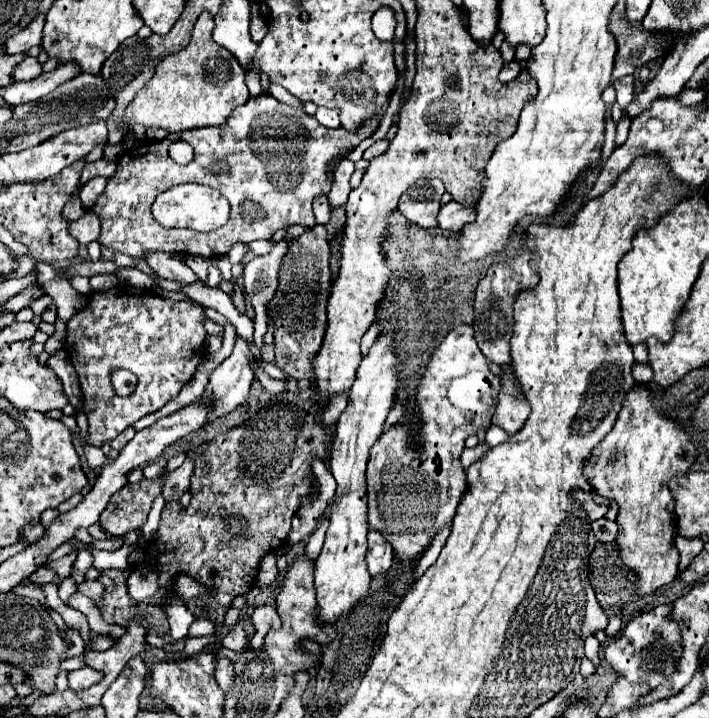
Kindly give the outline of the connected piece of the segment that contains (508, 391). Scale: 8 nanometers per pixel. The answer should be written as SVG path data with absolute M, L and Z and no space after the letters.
M504 365L502 379L500 379L502 387L496 397L492 423L500 425L508 433L516 433L528 417L528 405L520 399L520 389L518 389L516 381L512 377L508 377L508 373L510 373L510 365Z

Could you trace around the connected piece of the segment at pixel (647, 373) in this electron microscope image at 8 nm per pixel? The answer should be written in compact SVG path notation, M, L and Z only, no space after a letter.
M634 364L632 375L639 383L648 383L653 378L653 371L649 364Z

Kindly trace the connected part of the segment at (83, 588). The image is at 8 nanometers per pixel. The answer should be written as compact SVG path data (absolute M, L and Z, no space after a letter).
M84 581L78 585L78 591L84 593L86 597L94 599L94 601L102 601L104 595L104 585L100 581Z

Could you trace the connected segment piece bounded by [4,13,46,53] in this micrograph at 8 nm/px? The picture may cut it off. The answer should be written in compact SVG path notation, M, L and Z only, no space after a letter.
M40 13L38 17L34 17L34 21L20 29L18 33L14 33L4 45L6 45L6 53L24 53L26 49L40 45L42 43L42 29L44 29L44 19L46 15Z

